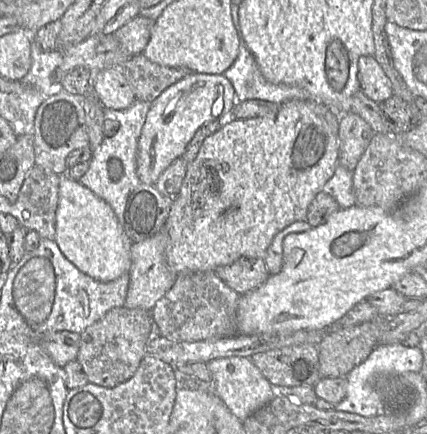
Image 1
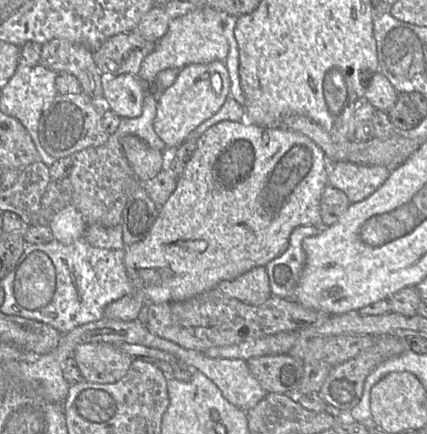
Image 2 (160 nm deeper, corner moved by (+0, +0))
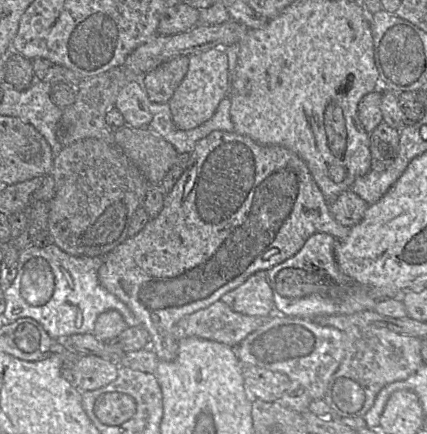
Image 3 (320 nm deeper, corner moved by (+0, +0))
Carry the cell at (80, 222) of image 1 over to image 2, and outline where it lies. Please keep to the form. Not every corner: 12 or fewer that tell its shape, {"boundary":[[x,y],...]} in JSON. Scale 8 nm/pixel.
{"boundary":[[69,203],[49,223],[53,239],[72,244],[88,225]]}

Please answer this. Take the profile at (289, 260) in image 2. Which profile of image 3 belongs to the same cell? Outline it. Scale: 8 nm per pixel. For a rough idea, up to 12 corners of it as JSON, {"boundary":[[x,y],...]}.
{"boundary":[[314,233],[267,270],[275,314],[374,311],[340,270],[336,238]]}

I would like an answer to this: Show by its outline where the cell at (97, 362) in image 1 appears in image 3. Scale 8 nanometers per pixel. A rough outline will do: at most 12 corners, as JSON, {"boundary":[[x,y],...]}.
{"boundary":[[98,355],[73,363],[81,392],[113,382],[119,366]]}

